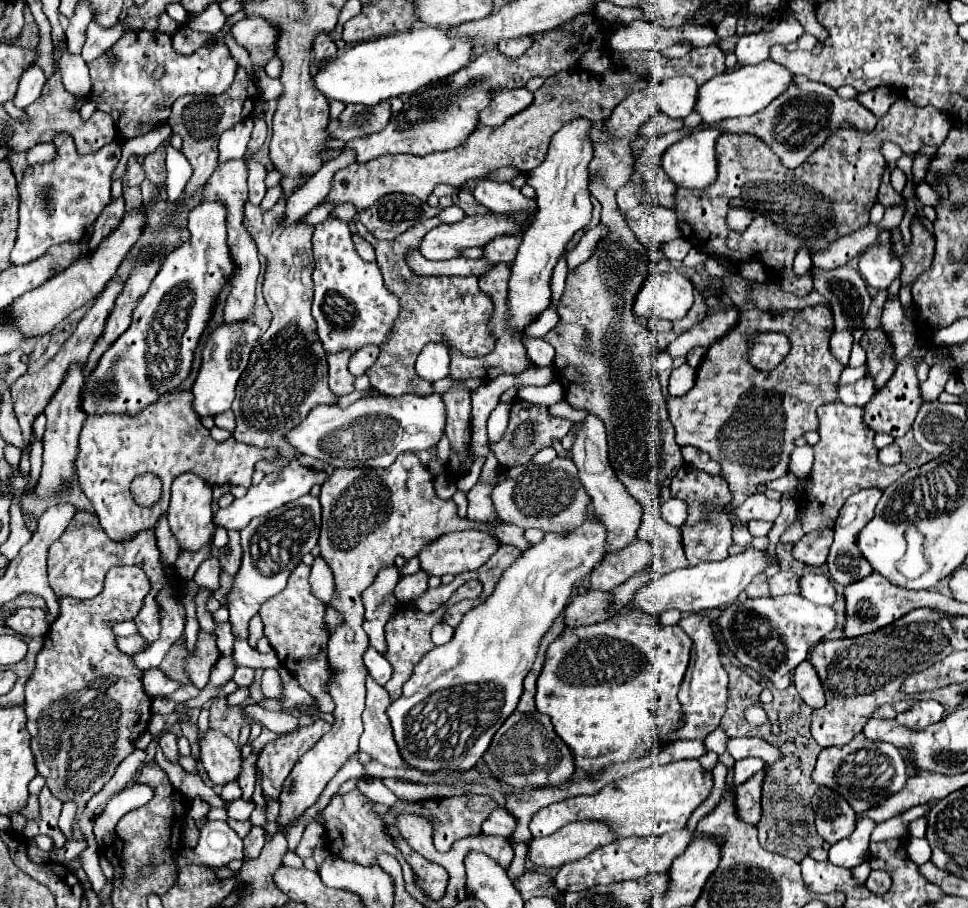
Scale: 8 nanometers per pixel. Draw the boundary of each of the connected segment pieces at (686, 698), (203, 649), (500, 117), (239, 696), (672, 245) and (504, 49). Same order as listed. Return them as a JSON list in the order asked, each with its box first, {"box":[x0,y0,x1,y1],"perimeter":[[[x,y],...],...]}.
[{"box":[676,614,728,740],"perimeter":[[[690,614],[686,618],[680,618],[678,626],[692,638],[694,642],[694,666],[688,668],[688,684],[684,682],[678,692],[678,700],[682,704],[684,712],[684,728],[676,732],[676,740],[680,738],[698,738],[704,740],[722,720],[726,712],[726,702],[728,702],[728,672],[720,662],[720,644],[716,638],[714,624],[708,616],[700,614]]]},{"box":[184,630,220,688],"perimeter":[[[198,630],[196,650],[188,652],[188,658],[184,664],[184,670],[196,688],[204,688],[208,684],[210,670],[214,668],[218,658],[220,658],[220,650],[216,646],[216,636],[204,630]]]},{"box":[480,88,534,126],"perimeter":[[[520,88],[516,92],[496,92],[492,98],[492,104],[480,112],[480,124],[488,126],[500,126],[506,118],[514,116],[516,112],[522,112],[534,102],[534,94],[526,88]]]},{"box":[228,688,250,706],"perimeter":[[[238,688],[236,692],[232,692],[228,696],[228,706],[236,706],[236,704],[246,704],[250,700],[250,692],[248,688]]]},{"box":[662,238,692,262],"perimeter":[[[676,238],[676,240],[670,240],[664,244],[662,252],[668,260],[674,260],[674,262],[682,262],[686,258],[686,254],[690,252],[692,248],[692,242],[686,240],[686,238]]]},{"box":[498,36,532,58],"perimeter":[[[520,36],[520,38],[514,38],[514,40],[500,42],[500,44],[498,44],[498,50],[500,50],[502,54],[506,54],[506,56],[516,58],[516,56],[520,56],[530,44],[532,44],[532,38],[528,38],[528,36]]]}]

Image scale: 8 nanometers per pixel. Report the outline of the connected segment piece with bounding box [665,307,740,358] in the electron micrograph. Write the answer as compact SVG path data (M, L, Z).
M738 307L726 310L726 312L708 314L704 320L700 320L696 326L692 326L688 332L684 332L680 338L676 338L665 350L672 354L672 358L676 358L680 354L686 356L694 346L710 348L724 334L728 334L732 330L732 326L738 324L738 316L740 316Z

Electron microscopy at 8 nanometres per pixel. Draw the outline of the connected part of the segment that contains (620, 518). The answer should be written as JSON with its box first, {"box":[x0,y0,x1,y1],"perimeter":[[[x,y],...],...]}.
{"box":[570,412,642,554],"perimeter":[[[588,412],[588,416],[582,422],[576,422],[572,426],[574,432],[574,444],[570,448],[570,458],[578,466],[578,478],[582,486],[586,488],[588,496],[592,498],[594,514],[600,522],[608,528],[608,554],[624,548],[636,538],[636,530],[640,526],[642,508],[640,504],[626,492],[626,488],[618,482],[616,474],[612,472],[608,464],[608,446],[606,446],[606,430],[604,424],[598,420],[596,414]]]}

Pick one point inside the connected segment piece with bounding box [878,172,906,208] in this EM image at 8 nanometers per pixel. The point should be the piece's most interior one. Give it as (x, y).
(887, 196)

